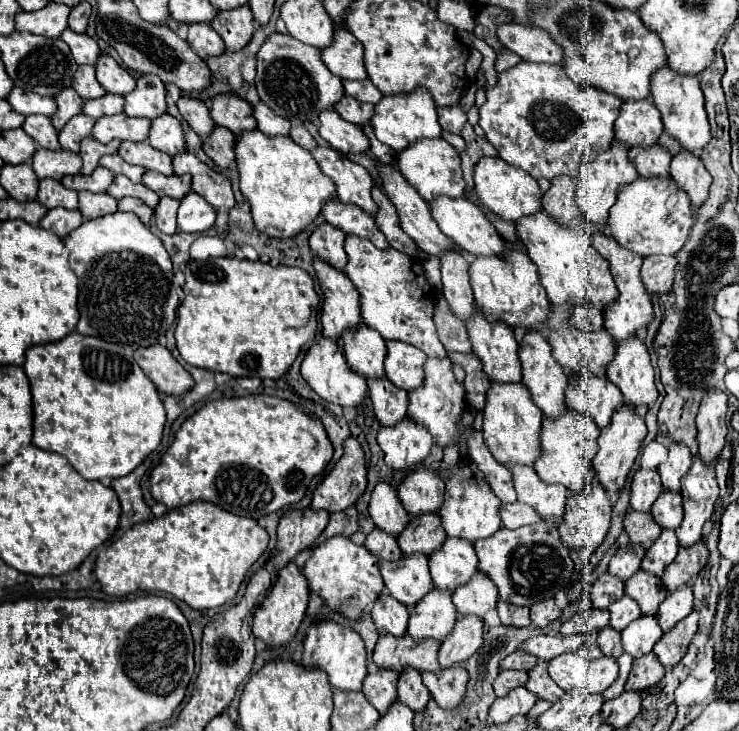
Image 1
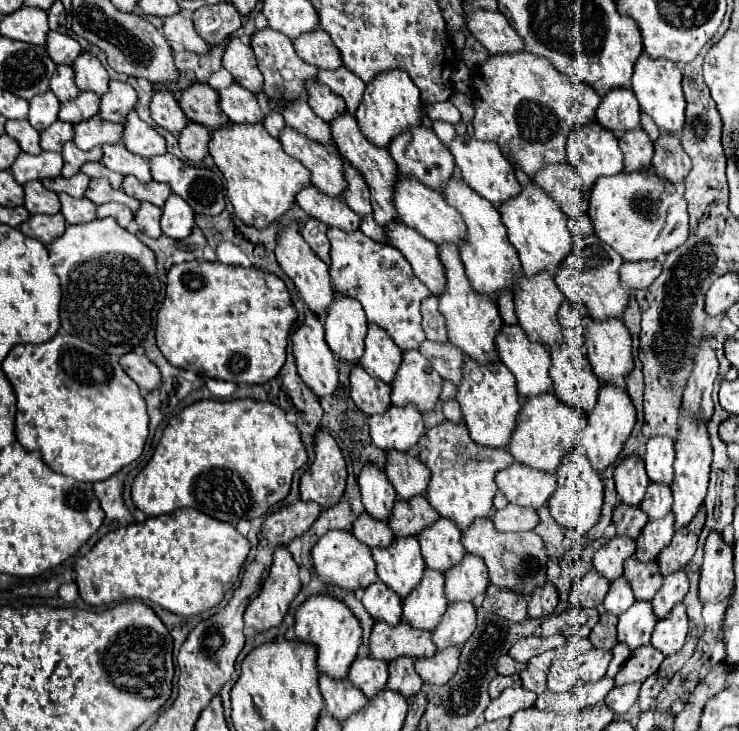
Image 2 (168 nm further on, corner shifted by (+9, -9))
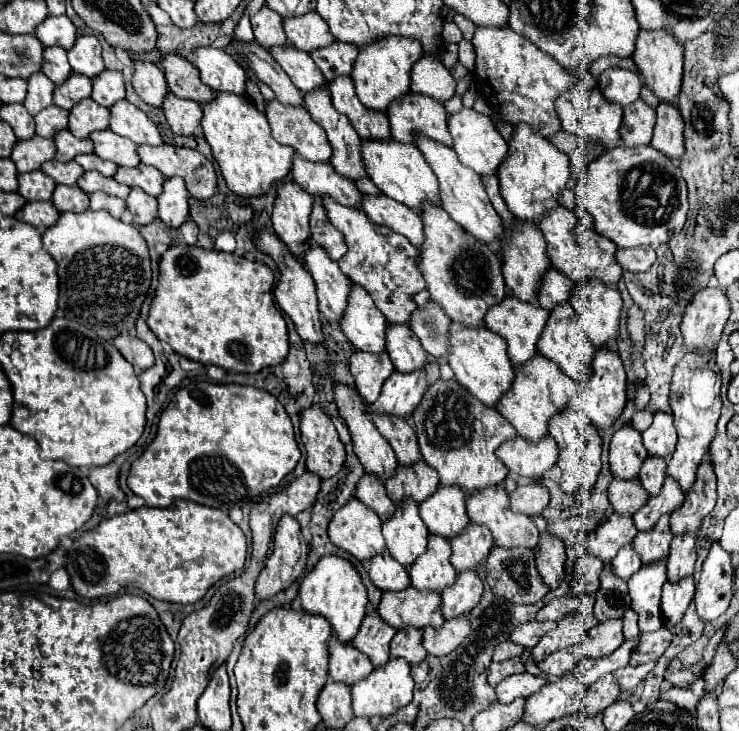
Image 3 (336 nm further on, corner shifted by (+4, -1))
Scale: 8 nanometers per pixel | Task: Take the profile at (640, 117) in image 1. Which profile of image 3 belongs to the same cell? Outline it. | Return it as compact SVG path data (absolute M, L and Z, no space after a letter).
M608 68L600 74L598 88L610 102L628 106L640 98L642 82L640 82L640 76L634 74L632 70Z

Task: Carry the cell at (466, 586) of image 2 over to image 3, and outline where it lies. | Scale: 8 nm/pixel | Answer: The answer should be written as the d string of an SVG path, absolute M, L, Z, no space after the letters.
M468 522L468 528L458 534L458 538L450 538L452 556L450 562L456 572L474 570L476 564L486 560L490 548L494 546L494 538L486 526L476 526L476 522Z

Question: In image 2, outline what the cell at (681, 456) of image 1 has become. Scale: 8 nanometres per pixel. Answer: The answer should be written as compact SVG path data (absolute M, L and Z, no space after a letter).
M655 436L647 442L647 452L645 452L643 462L645 462L647 476L651 478L651 482L671 486L673 458L675 458L673 446L675 442L669 436Z

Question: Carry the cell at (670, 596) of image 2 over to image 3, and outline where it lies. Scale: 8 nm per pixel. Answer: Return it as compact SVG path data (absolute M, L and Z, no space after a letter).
M696 532L674 536L668 554L668 580L676 582L682 576L694 574L694 562L696 562Z

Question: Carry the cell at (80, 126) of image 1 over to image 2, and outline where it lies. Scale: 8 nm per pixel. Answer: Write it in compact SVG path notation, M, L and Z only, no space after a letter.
M59 120L41 132L41 148L49 152L61 152L61 146L69 140L73 140L73 124L69 122Z

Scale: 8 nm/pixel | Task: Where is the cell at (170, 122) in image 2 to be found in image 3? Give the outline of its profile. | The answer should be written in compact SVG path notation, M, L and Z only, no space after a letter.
M132 60L134 64L134 74L132 74L132 86L136 90L136 94L152 106L162 106L164 96L168 92L168 84L164 78L164 72L152 64L152 62L144 62L144 60Z

